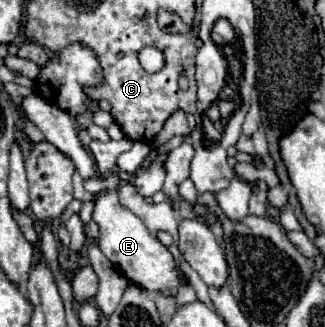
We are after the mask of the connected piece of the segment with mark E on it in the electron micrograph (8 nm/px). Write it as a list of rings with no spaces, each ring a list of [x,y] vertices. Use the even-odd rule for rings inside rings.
[[[106,176],[104,180],[98,178],[90,178],[84,182],[84,188],[90,194],[102,192],[102,190],[110,190],[106,196],[96,198],[96,208],[92,214],[92,220],[100,226],[100,240],[98,246],[102,250],[102,254],[120,270],[124,272],[124,276],[134,282],[136,286],[150,290],[150,292],[160,292],[164,296],[176,296],[178,288],[182,286],[184,274],[180,270],[180,264],[174,260],[174,256],[168,252],[166,246],[162,246],[162,242],[152,236],[148,232],[148,228],[144,226],[144,222],[132,214],[130,210],[126,210],[124,206],[120,206],[118,198],[116,198],[116,184],[120,178],[116,176]]]

